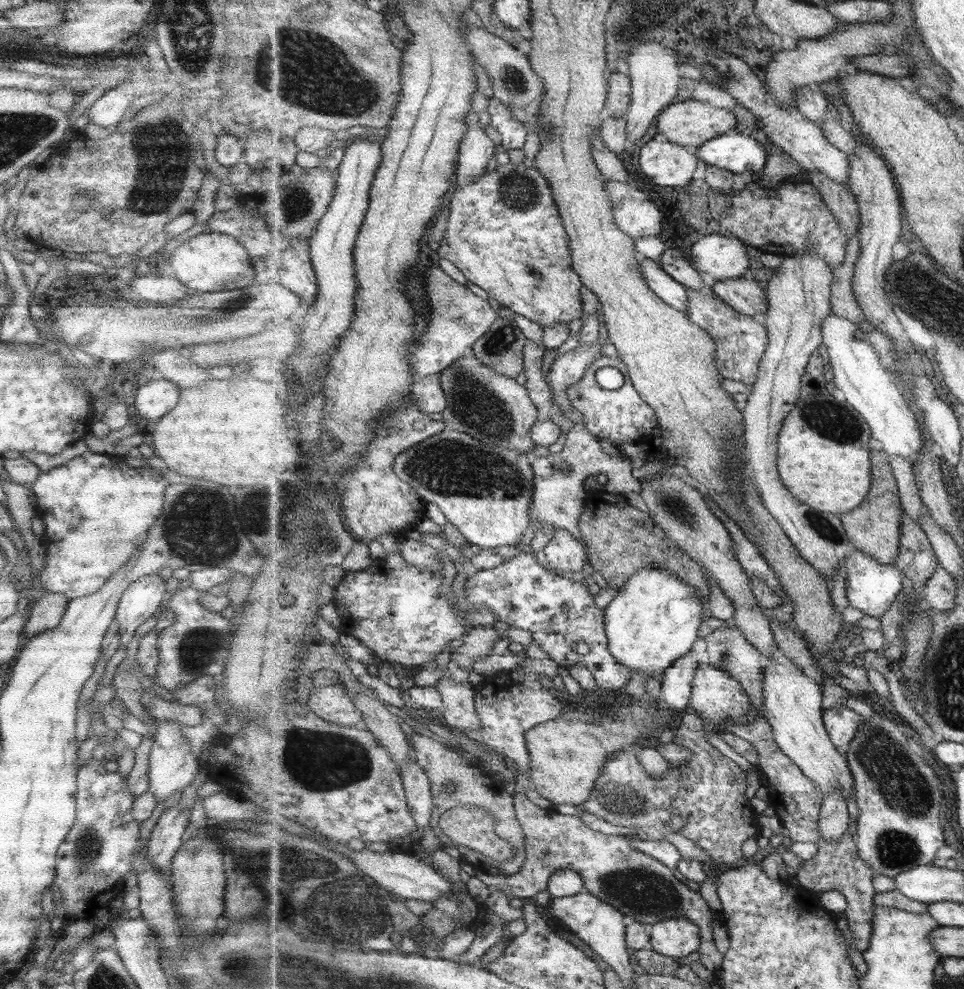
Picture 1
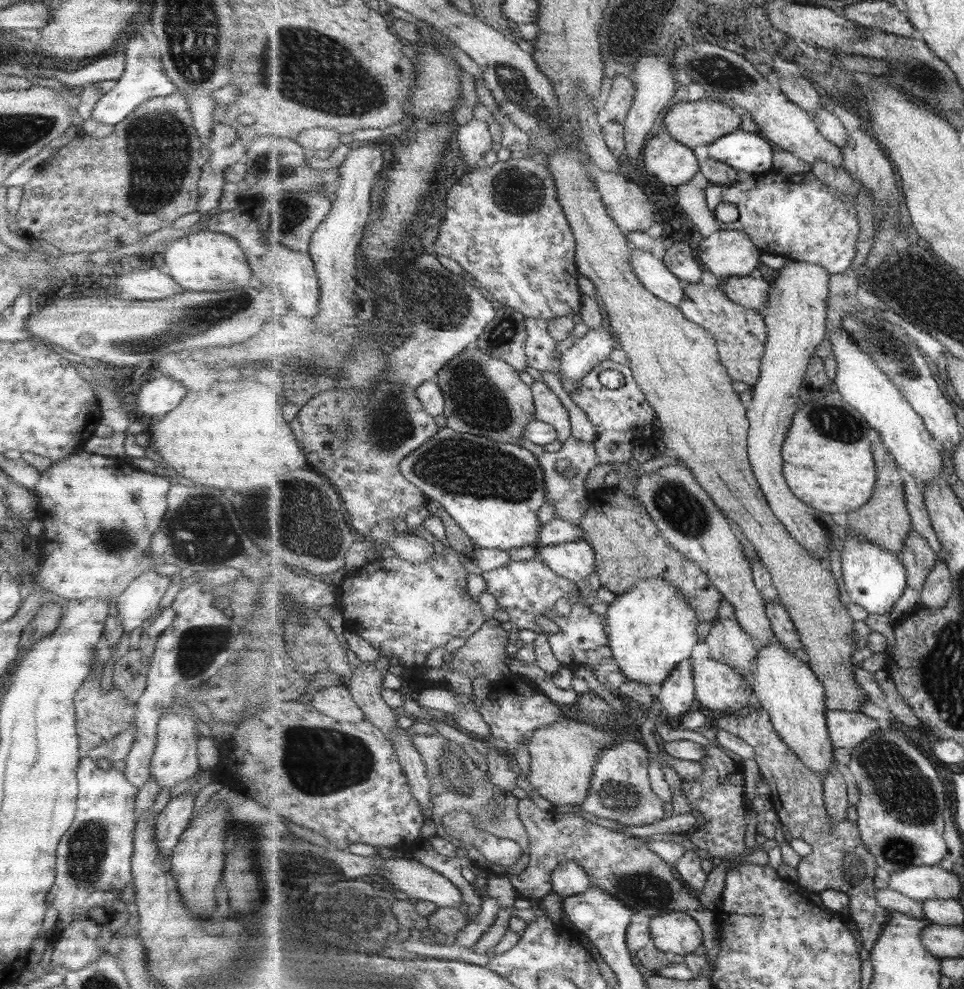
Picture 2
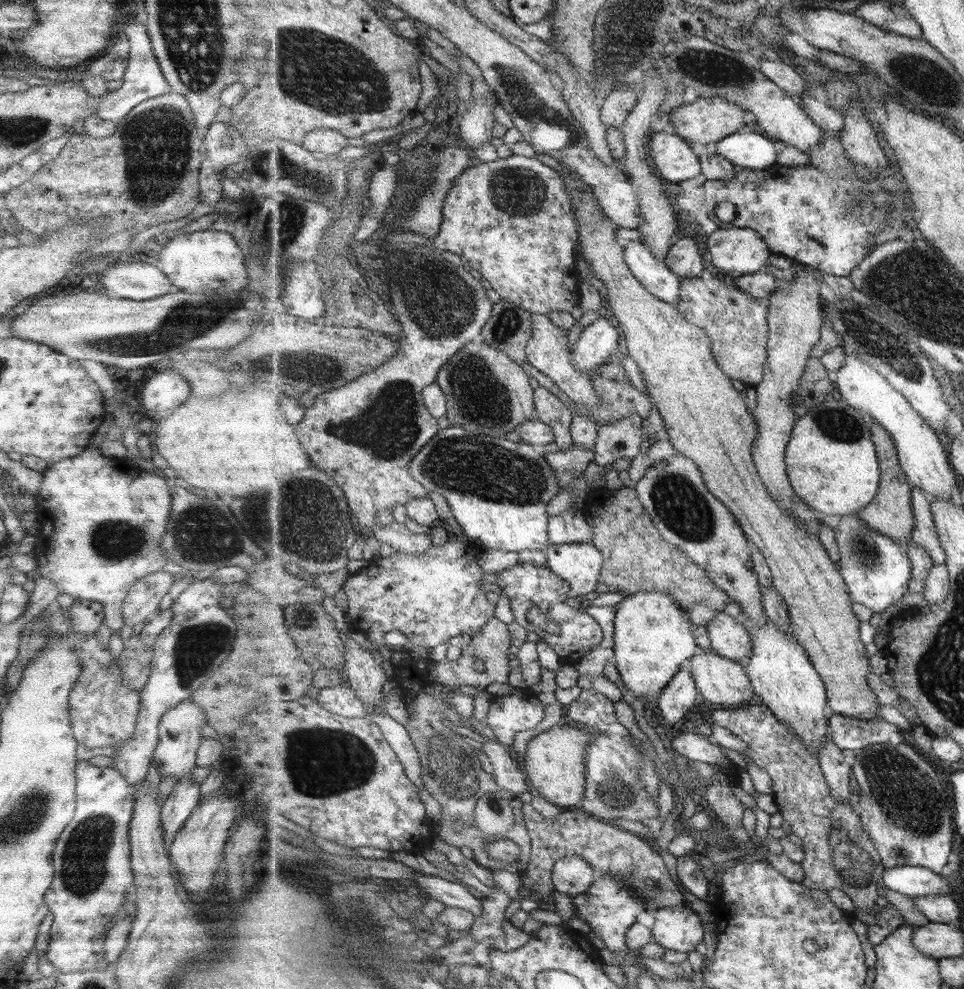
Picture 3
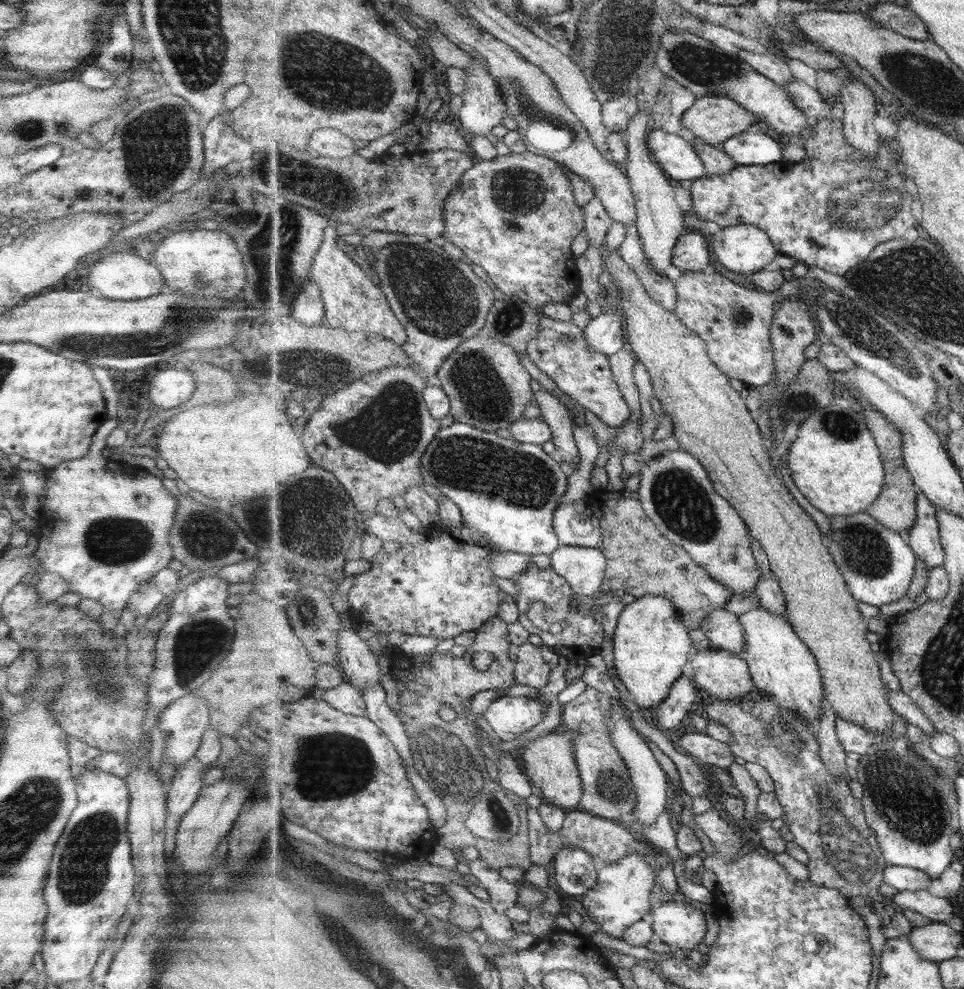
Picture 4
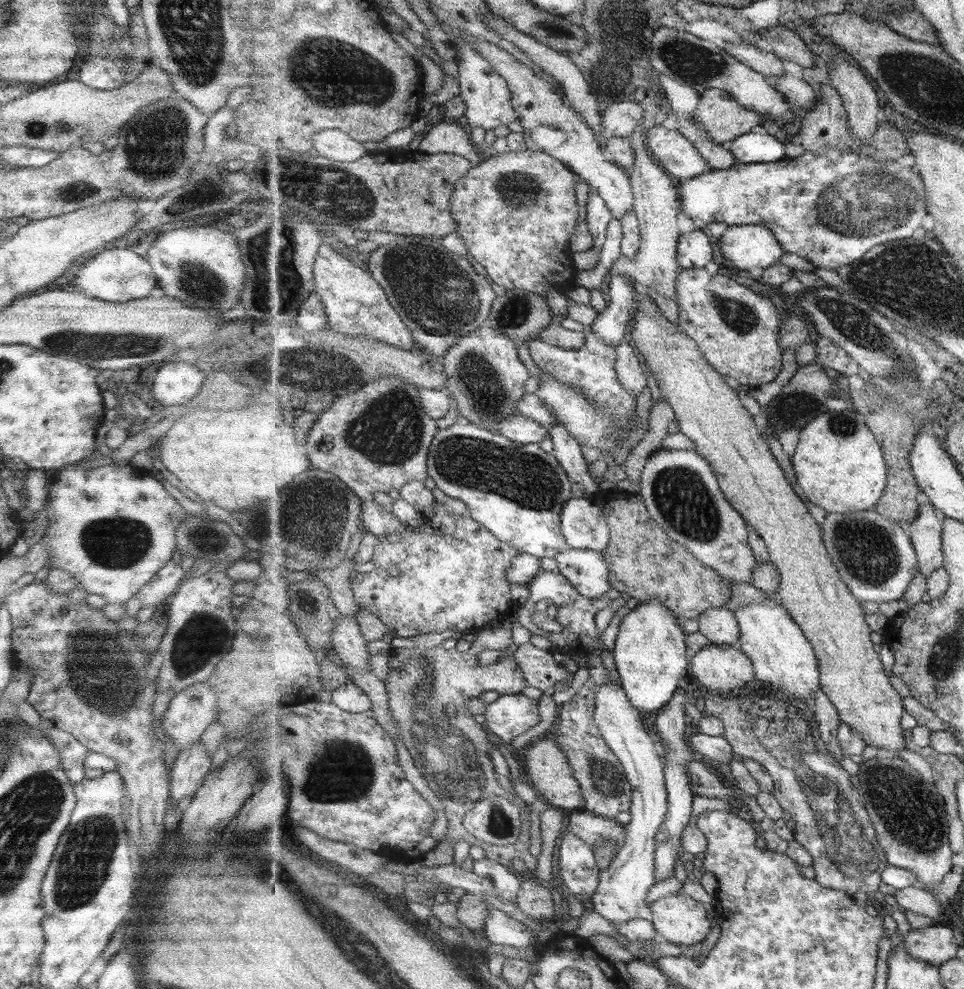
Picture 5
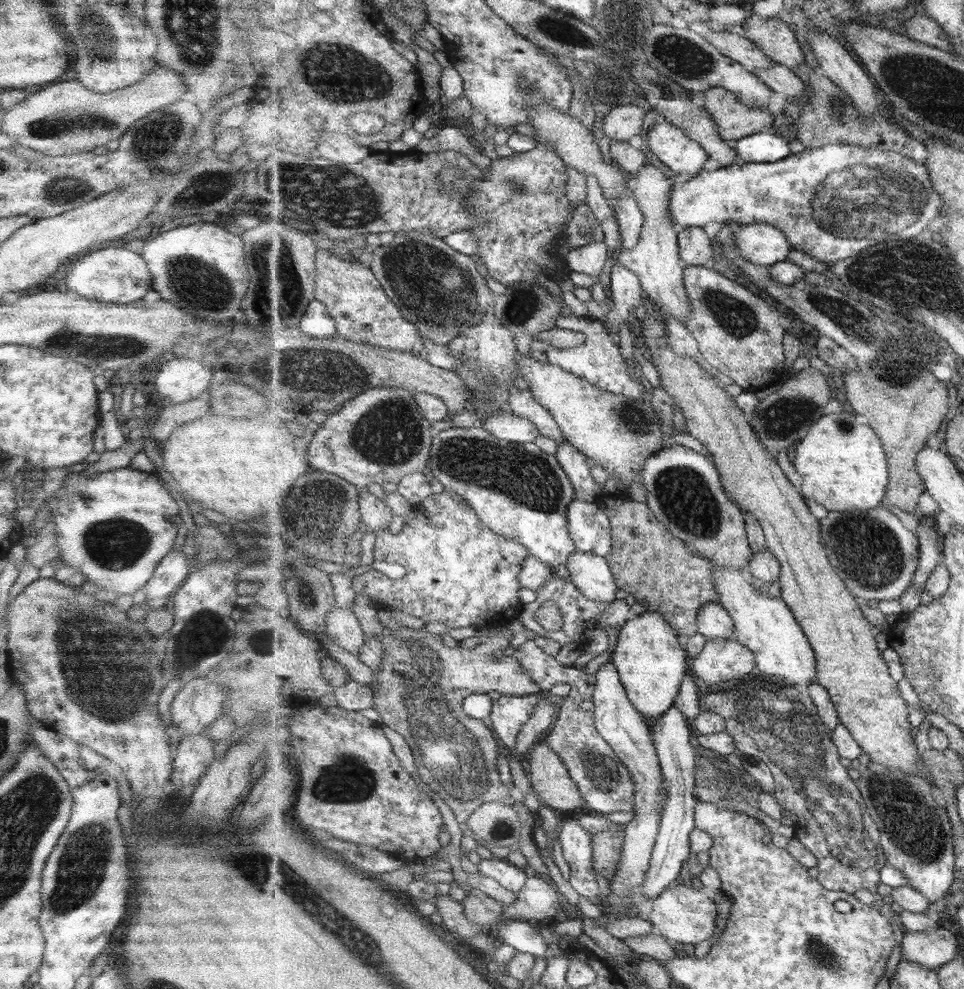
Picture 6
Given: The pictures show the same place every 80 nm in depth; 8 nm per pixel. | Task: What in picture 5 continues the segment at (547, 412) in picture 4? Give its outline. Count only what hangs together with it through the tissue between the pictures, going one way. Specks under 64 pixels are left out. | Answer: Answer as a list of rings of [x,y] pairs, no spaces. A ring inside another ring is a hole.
[[[559,420],[554,424],[550,438],[553,443],[553,454],[559,459],[574,484],[584,490],[584,496],[590,498],[591,495],[602,490],[587,470],[589,464],[583,454],[582,444],[577,438],[571,436],[567,427],[559,423]]]

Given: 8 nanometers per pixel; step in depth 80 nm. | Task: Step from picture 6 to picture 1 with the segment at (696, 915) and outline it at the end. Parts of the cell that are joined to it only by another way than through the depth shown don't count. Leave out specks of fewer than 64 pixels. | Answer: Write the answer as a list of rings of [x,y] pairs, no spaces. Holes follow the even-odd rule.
[[[668,918],[652,925],[653,950],[678,958],[698,952],[702,943],[701,928],[686,918]]]

